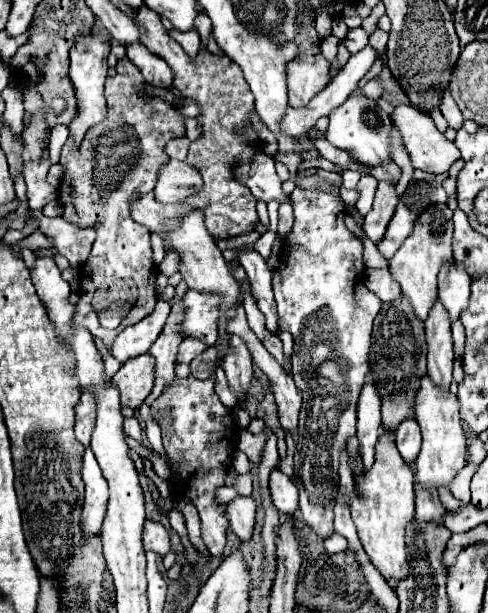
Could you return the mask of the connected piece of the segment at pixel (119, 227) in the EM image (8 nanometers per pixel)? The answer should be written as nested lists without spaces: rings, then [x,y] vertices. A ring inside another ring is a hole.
[[[127,56],[121,58],[117,64],[117,74],[105,82],[107,118],[89,128],[79,146],[67,140],[61,152],[61,166],[65,168],[59,188],[59,200],[65,208],[63,218],[73,224],[91,224],[97,230],[97,240],[81,270],[85,274],[79,282],[81,300],[75,308],[73,324],[89,330],[91,336],[101,338],[107,348],[111,348],[121,330],[149,316],[157,304],[157,270],[151,258],[153,252],[149,230],[133,222],[129,214],[129,200],[155,188],[159,168],[169,160],[165,144],[173,138],[185,136],[185,116],[175,108],[175,104],[167,104],[159,96],[149,96],[149,100],[145,100],[145,86],[147,84],[141,72],[129,62]],[[107,278],[131,278],[137,286],[137,302],[115,330],[105,330],[91,308],[95,290]]]

